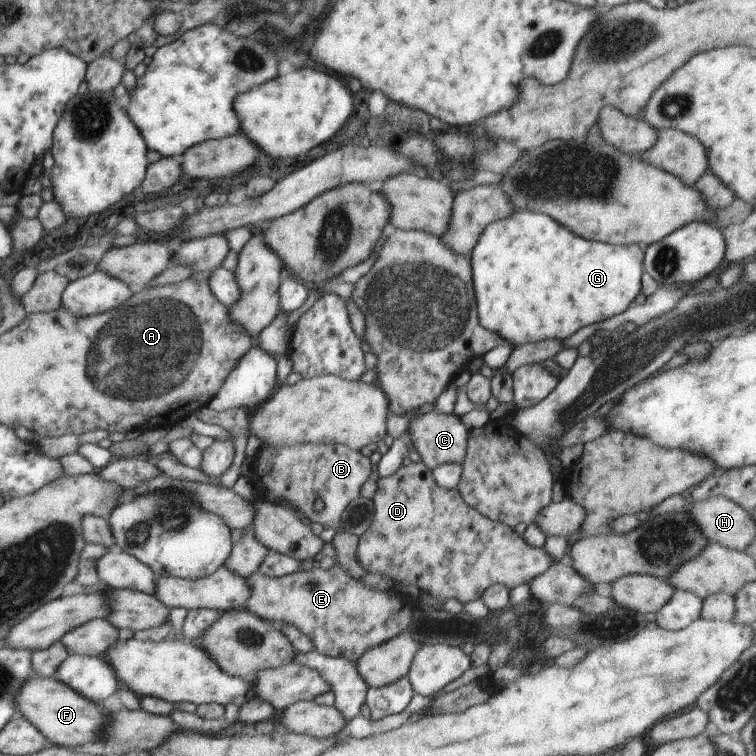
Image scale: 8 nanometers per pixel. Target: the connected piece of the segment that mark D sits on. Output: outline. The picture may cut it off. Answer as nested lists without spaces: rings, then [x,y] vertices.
[[[407,461],[405,464],[398,468],[396,474],[392,476],[380,477],[376,484],[376,494],[372,498],[372,504],[374,504],[374,518],[372,524],[368,527],[368,530],[358,538],[358,546],[356,546],[356,560],[360,562],[360,566],[366,570],[366,572],[374,572],[387,576],[394,581],[394,586],[417,586],[421,592],[428,592],[438,604],[444,604],[448,599],[455,598],[461,604],[465,605],[467,602],[480,600],[482,594],[490,586],[506,586],[508,590],[512,590],[520,584],[530,583],[533,578],[536,578],[539,574],[543,574],[545,570],[548,570],[558,559],[546,552],[544,547],[534,548],[534,546],[528,546],[528,542],[524,542],[525,538],[522,535],[517,534],[513,528],[506,526],[501,522],[494,522],[491,518],[481,515],[479,510],[474,510],[469,507],[458,490],[444,489],[435,480],[431,470],[428,470],[424,464],[418,462]]]

